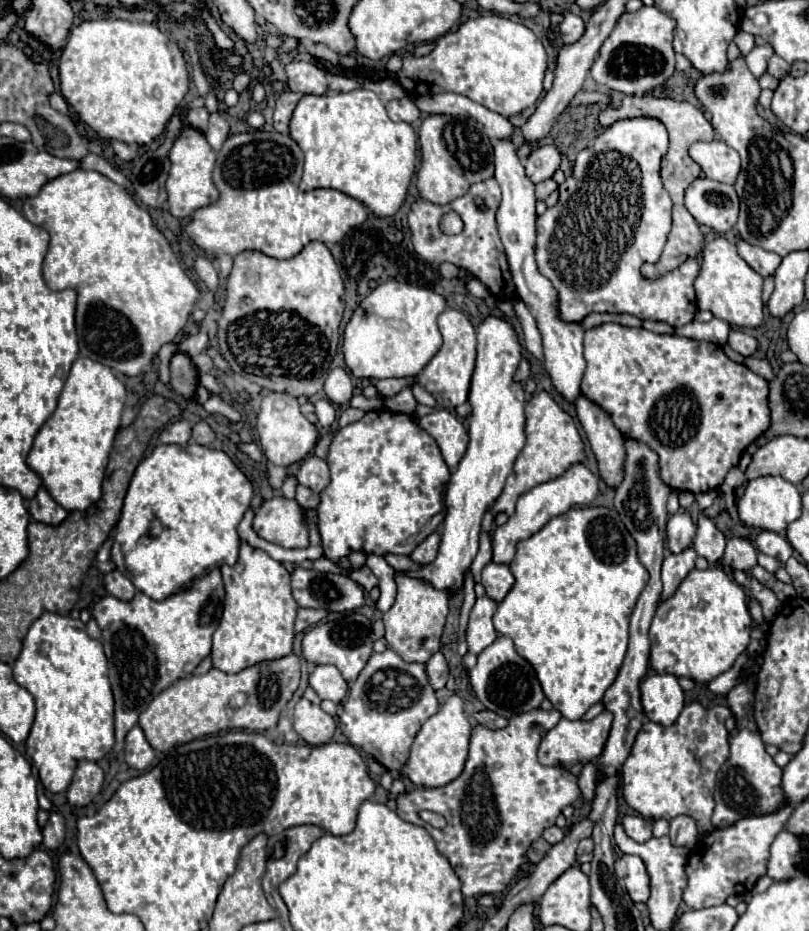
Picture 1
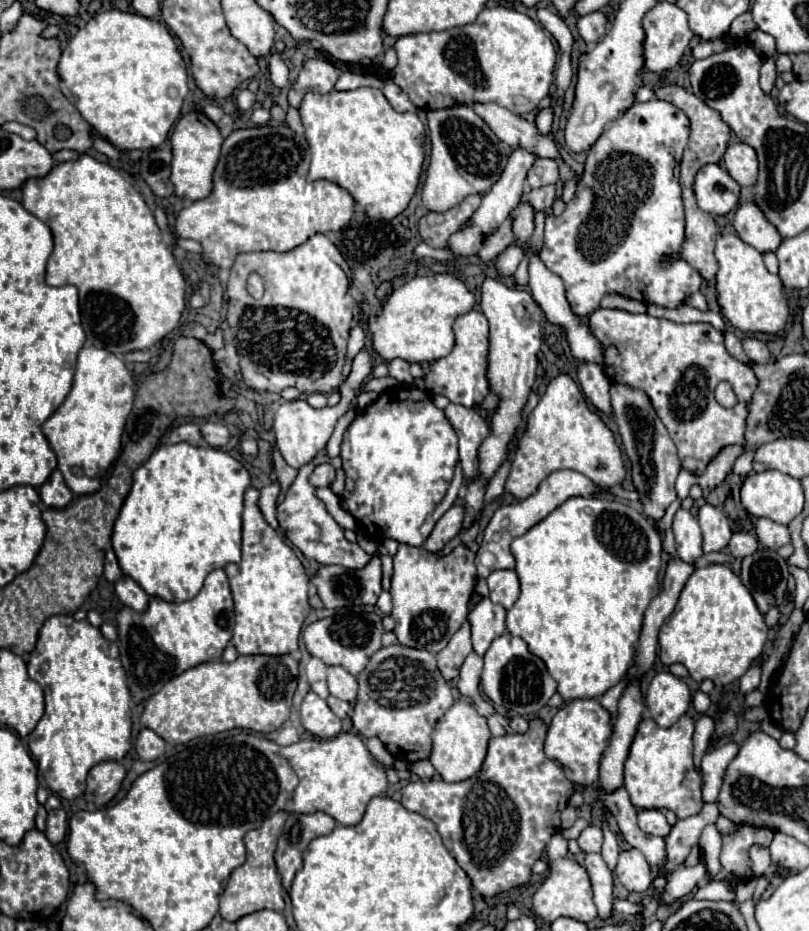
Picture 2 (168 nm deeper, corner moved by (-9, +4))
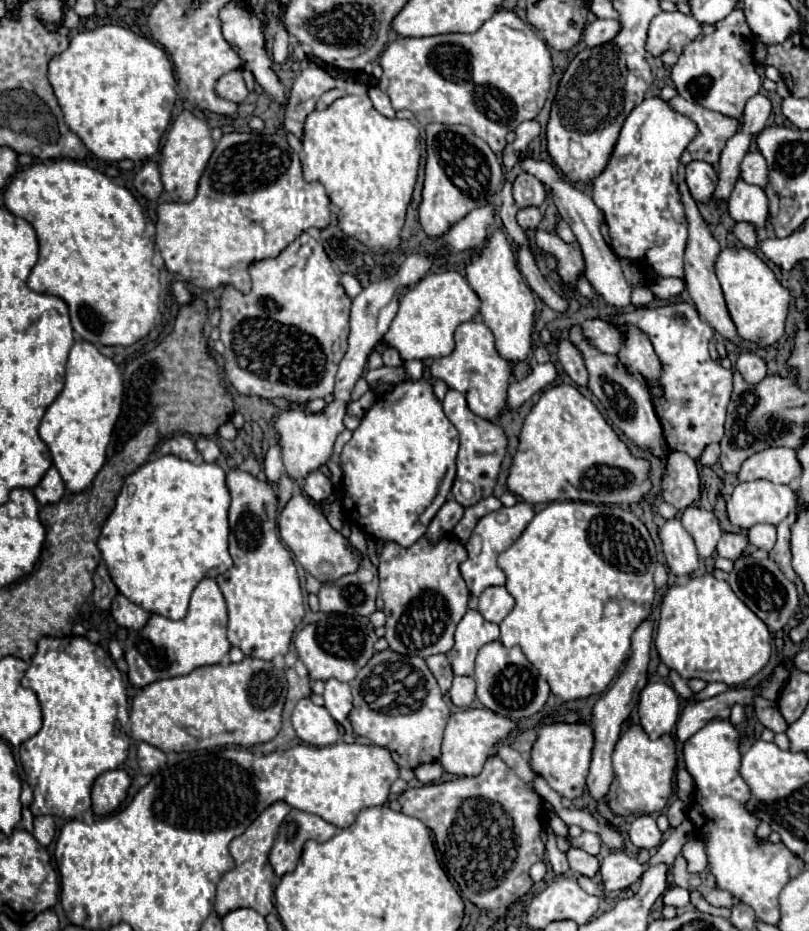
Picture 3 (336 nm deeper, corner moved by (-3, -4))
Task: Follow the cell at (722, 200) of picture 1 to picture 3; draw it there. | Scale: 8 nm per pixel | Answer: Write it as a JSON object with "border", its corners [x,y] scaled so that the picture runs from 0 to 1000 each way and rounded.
{"border":[[[853,173],[848,177],[848,199],[860,216],[878,216],[888,197],[888,186],[873,173]]]}

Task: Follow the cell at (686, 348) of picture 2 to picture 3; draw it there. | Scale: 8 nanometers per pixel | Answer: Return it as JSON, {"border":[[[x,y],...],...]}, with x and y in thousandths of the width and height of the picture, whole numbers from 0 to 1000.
{"border":[[[841,321],[821,330],[791,330],[784,336],[759,336],[744,343],[754,347],[779,345],[806,364],[818,388],[816,414],[821,418],[806,433],[816,448],[821,469],[828,482],[848,484],[860,495],[875,476],[892,472],[897,437],[905,422],[905,398],[885,392],[875,379],[883,353],[865,343],[855,325]]]}

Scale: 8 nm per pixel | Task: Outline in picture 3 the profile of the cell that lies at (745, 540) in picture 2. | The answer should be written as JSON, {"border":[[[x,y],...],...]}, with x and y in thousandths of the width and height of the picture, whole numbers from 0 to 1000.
{"border":[[[892,573],[885,590],[888,590],[890,598],[910,603],[915,598],[915,594],[922,590],[922,585],[925,585],[925,579],[920,573]]]}

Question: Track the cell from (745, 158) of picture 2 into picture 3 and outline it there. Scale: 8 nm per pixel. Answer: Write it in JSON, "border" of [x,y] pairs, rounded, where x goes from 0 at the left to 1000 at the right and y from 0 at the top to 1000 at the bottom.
{"border":[[[925,164],[915,177],[915,190],[922,197],[937,199],[937,201],[947,201],[949,197],[949,179],[947,179],[947,171],[942,169],[942,164]]]}

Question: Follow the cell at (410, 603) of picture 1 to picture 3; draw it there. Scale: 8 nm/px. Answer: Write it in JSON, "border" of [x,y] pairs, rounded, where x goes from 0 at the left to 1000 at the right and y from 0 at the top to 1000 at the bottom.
{"border":[[[551,575],[541,583],[522,577],[509,588],[494,588],[487,581],[475,583],[467,594],[467,620],[475,643],[477,689],[485,699],[529,706],[559,697],[561,676],[574,663],[581,641],[566,611],[574,600],[576,590],[561,575]]]}

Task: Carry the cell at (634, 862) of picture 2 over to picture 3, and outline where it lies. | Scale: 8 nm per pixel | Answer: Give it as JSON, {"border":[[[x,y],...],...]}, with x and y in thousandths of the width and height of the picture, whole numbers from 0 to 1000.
{"border":[[[761,914],[747,921],[742,927],[742,940],[744,940],[744,951],[749,957],[766,957],[779,953],[784,946],[794,942],[799,936],[799,929],[789,927],[784,921]]]}

